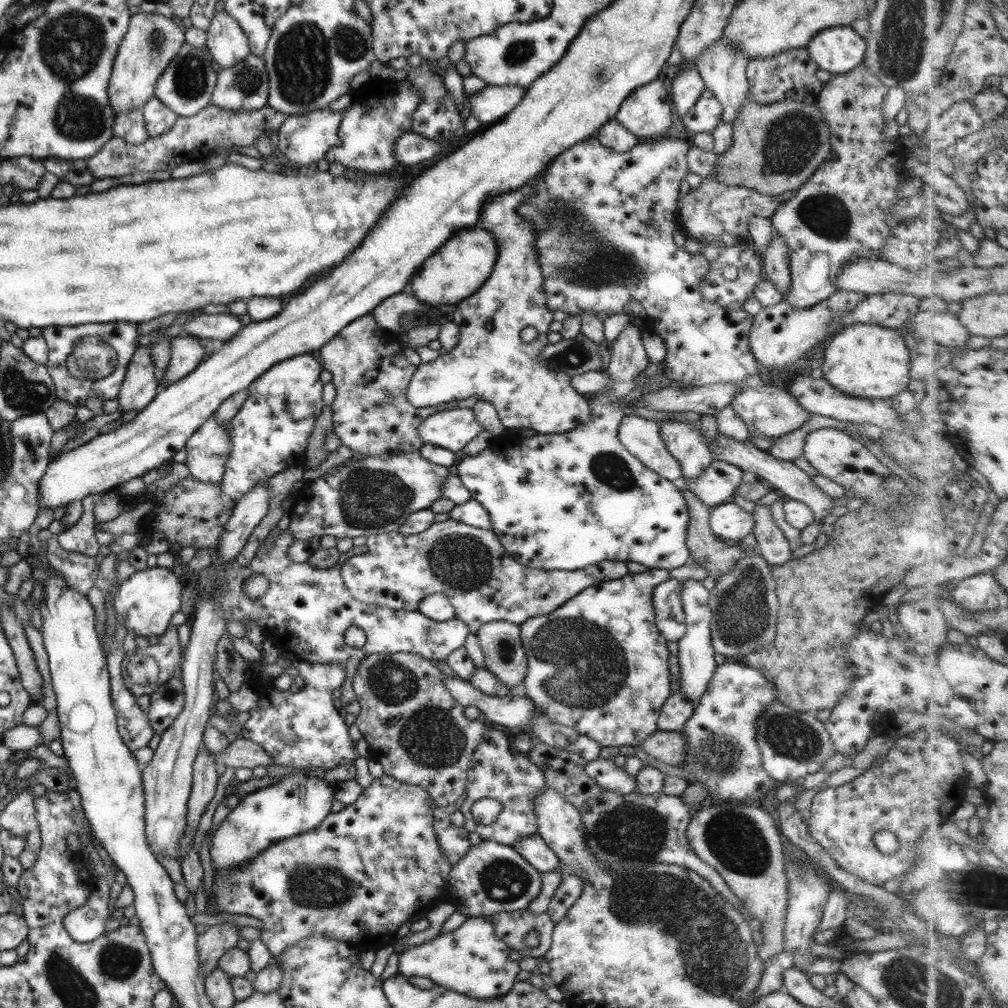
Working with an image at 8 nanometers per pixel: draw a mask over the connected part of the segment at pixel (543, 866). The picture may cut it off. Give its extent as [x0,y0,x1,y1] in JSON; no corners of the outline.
[510,835,559,872]

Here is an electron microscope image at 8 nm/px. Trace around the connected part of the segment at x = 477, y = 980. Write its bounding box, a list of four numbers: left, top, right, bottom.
[396,915,520,1000]

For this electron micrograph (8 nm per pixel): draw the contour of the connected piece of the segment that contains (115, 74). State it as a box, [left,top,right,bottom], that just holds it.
[107,11,184,116]

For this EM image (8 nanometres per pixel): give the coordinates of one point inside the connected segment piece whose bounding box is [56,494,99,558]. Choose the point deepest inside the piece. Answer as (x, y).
(79, 538)

